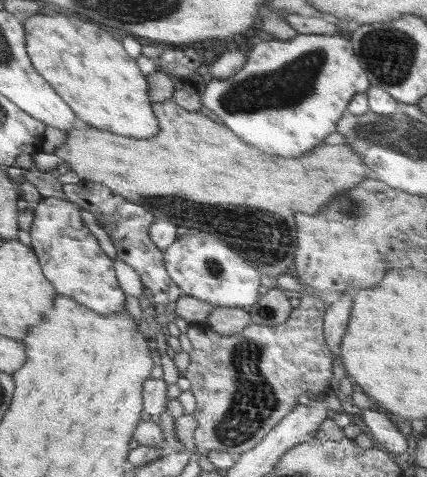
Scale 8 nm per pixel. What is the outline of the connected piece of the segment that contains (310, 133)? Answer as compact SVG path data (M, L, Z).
M298 34L292 40L256 41L243 68L231 77L199 85L199 90L202 106L215 114L241 142L269 156L299 158L324 144L323 139L337 130L337 122L347 112L350 101L370 86L351 41L341 35Z

